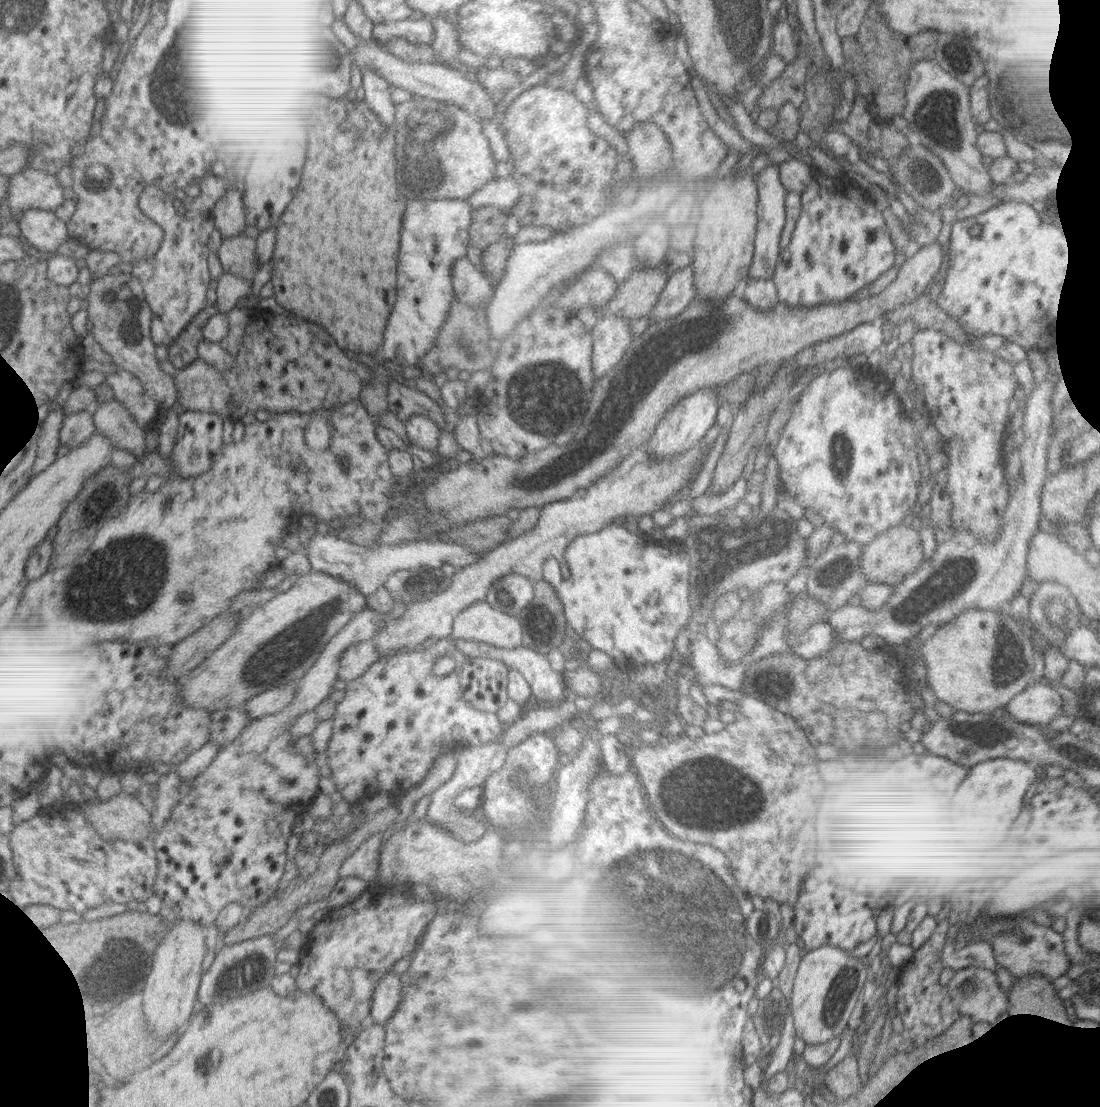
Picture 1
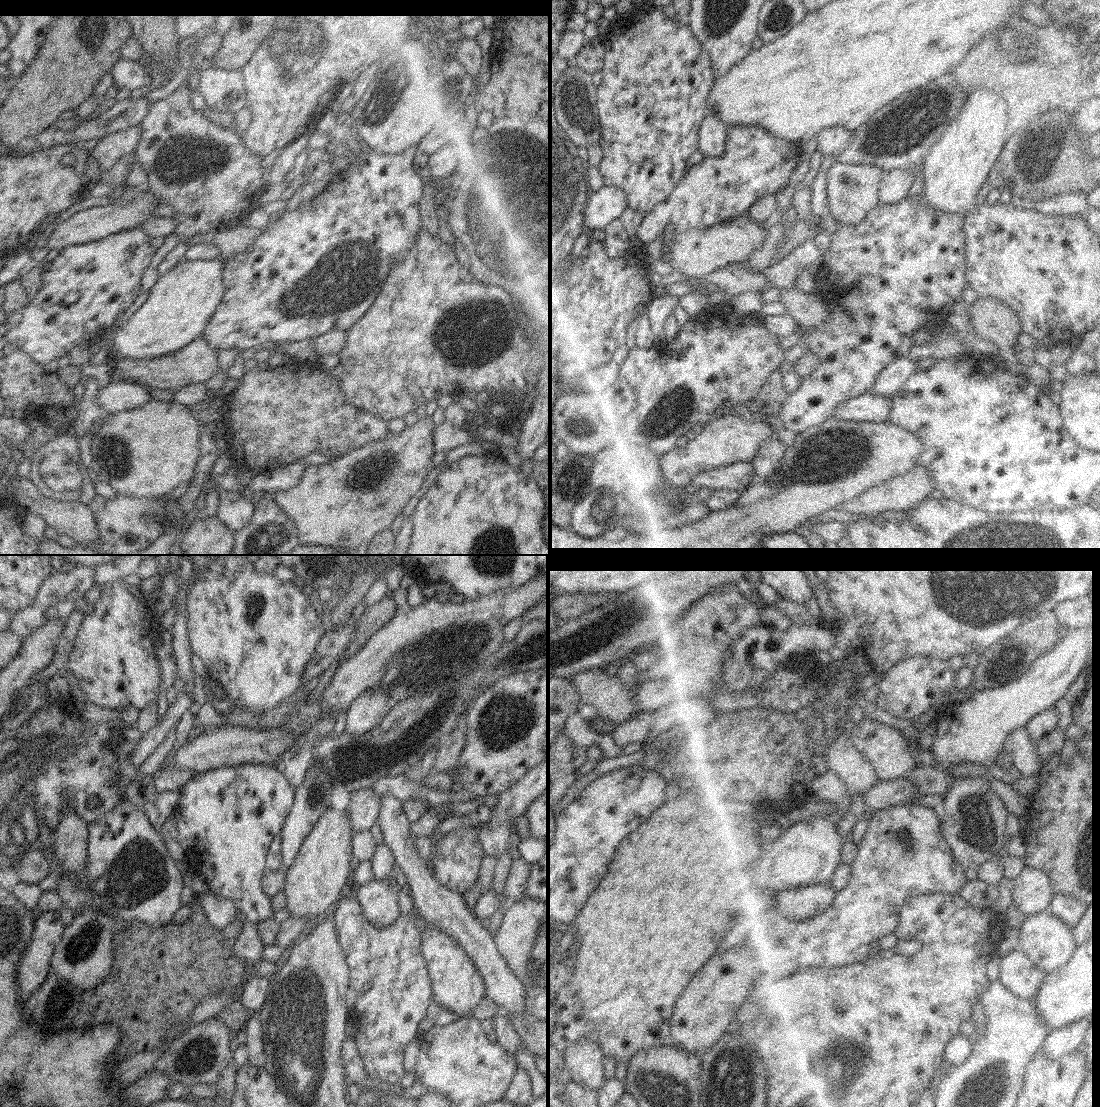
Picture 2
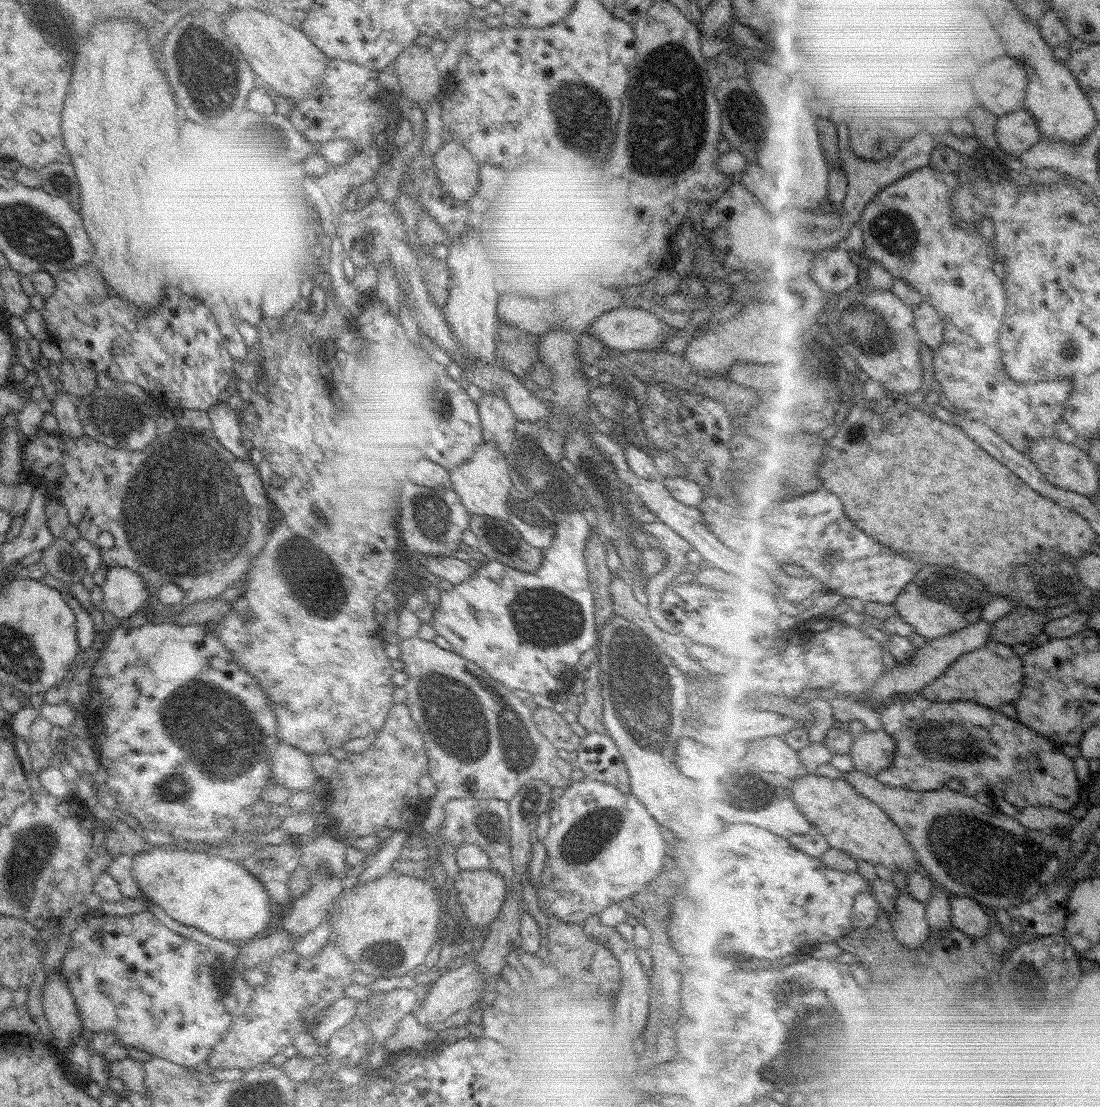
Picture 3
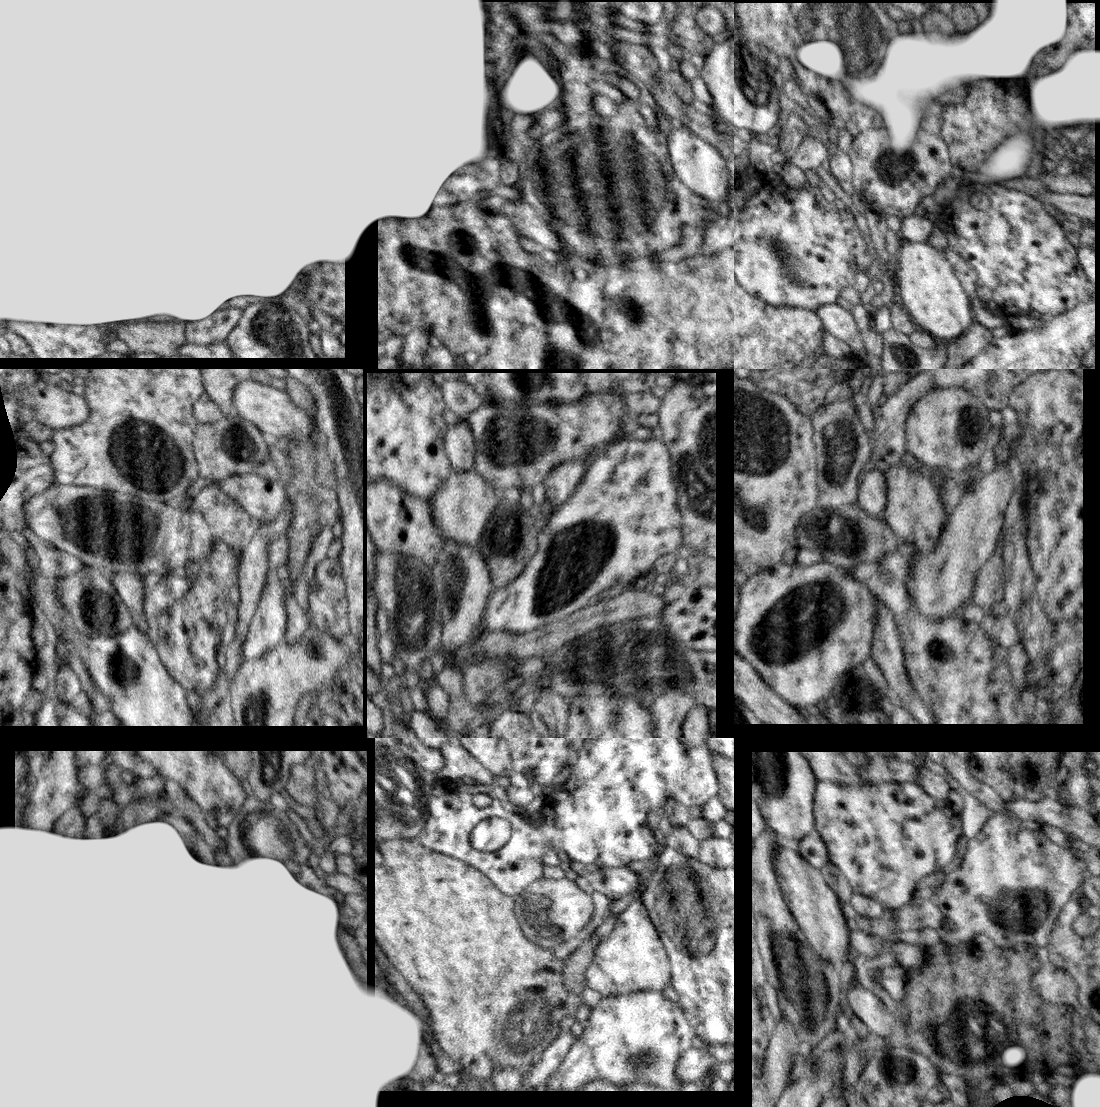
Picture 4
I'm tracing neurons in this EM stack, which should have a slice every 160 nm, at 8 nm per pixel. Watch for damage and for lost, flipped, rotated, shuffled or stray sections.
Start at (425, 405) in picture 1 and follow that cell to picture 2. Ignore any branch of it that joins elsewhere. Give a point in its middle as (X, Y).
(598, 688)

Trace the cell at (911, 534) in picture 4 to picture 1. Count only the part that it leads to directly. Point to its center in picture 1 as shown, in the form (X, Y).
(887, 558)

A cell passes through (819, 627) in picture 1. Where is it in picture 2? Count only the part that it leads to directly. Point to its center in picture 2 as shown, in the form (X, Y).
(285, 477)

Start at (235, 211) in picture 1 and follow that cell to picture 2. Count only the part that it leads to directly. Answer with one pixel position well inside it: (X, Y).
(805, 903)

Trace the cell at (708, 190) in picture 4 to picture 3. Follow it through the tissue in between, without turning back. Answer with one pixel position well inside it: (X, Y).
(126, 595)

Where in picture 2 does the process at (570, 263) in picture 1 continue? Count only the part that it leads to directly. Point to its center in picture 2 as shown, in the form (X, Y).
(513, 803)

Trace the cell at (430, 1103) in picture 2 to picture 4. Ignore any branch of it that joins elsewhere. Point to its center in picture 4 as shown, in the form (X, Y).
(694, 1065)

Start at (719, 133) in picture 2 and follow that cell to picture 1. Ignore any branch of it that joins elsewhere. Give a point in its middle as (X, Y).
(385, 999)

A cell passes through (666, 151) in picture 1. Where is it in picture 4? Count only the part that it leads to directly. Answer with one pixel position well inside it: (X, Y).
(719, 853)

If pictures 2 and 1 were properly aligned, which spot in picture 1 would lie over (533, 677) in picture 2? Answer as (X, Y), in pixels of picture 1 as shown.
(527, 443)

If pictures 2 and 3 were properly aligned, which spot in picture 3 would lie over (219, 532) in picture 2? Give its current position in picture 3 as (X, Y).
(477, 872)

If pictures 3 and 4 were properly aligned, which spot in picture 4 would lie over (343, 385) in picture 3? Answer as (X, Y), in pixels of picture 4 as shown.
(429, 330)

